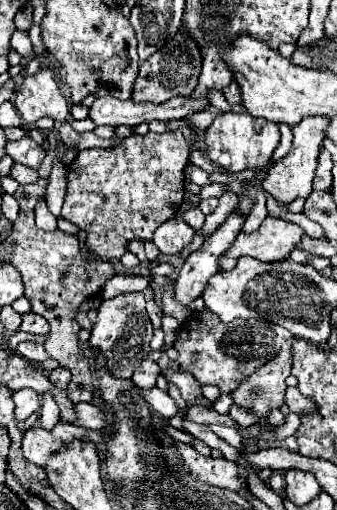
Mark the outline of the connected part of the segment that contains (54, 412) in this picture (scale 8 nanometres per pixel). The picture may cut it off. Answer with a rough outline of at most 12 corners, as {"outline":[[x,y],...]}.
{"outline":[[54,397],[42,399],[40,423],[52,429],[60,419]]}

